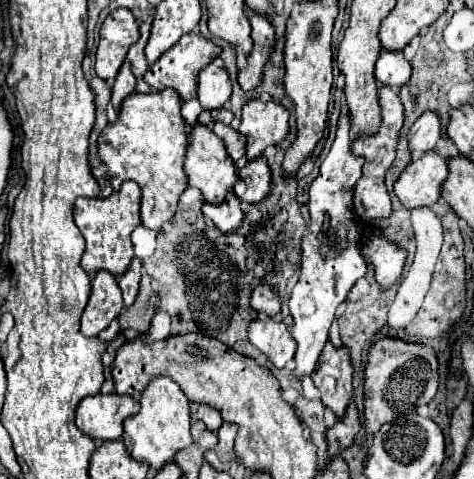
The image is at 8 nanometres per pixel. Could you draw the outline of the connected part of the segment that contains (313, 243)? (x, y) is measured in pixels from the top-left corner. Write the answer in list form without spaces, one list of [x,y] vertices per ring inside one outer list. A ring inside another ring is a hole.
[[[342,116],[338,122],[336,140],[326,156],[326,160],[320,164],[320,174],[310,184],[310,216],[312,224],[308,228],[308,234],[302,242],[302,262],[300,262],[300,278],[296,286],[292,288],[290,296],[290,314],[294,316],[292,336],[298,342],[296,350],[296,368],[294,374],[298,378],[312,374],[316,360],[328,342],[328,330],[336,318],[338,306],[346,300],[350,288],[366,276],[368,264],[364,256],[360,254],[360,232],[362,226],[354,220],[352,212],[352,192],[360,178],[362,170],[362,158],[354,156],[350,150],[352,138],[350,138],[350,120],[348,116]],[[330,216],[330,232],[328,232],[328,244],[330,248],[324,248],[318,234],[322,232],[324,218]]]

